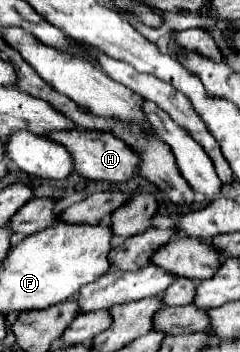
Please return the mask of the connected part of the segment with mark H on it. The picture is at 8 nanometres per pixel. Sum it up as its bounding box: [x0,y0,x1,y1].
[49,130,139,182]

